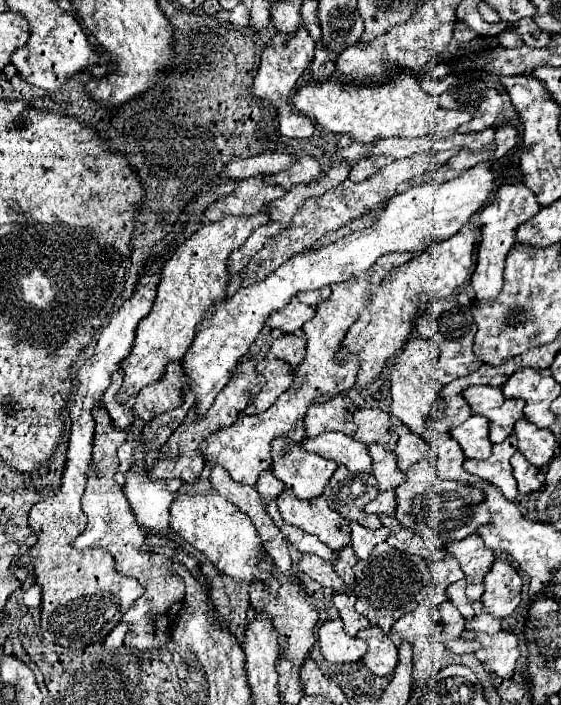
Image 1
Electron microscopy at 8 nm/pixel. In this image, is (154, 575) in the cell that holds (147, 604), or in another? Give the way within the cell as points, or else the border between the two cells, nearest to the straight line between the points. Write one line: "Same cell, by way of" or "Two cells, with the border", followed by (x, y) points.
Same cell, by way of (155, 604)

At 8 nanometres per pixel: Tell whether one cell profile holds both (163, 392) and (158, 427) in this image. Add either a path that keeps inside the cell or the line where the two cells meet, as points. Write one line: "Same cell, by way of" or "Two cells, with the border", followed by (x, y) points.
Two cells, with the border (146, 423), (161, 414), (166, 414), (180, 408), (184, 402), (185, 391)

